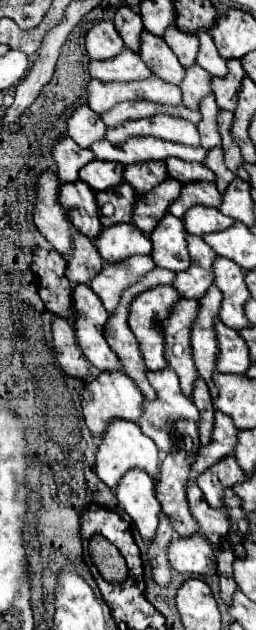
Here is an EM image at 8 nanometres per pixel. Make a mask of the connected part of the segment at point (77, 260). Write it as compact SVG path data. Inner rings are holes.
M80 231L72 233L72 247L74 251L68 257L68 265L64 273L74 285L88 283L102 269L102 257L98 255L94 243Z

